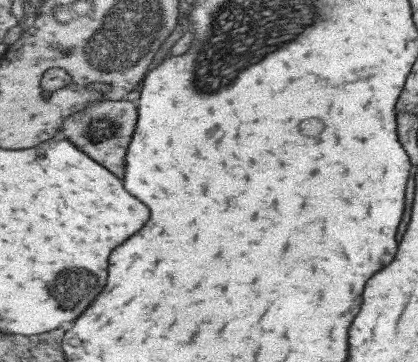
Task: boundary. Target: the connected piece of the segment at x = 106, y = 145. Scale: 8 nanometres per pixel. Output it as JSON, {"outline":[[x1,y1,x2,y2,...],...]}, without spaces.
{"outline":[[95,101,83,112,67,117,61,137,69,138,73,144,85,149,85,153,89,153,95,161,101,161,101,165,109,165,117,177,125,177,125,157,137,129,138,117,139,104,134,101]]}

